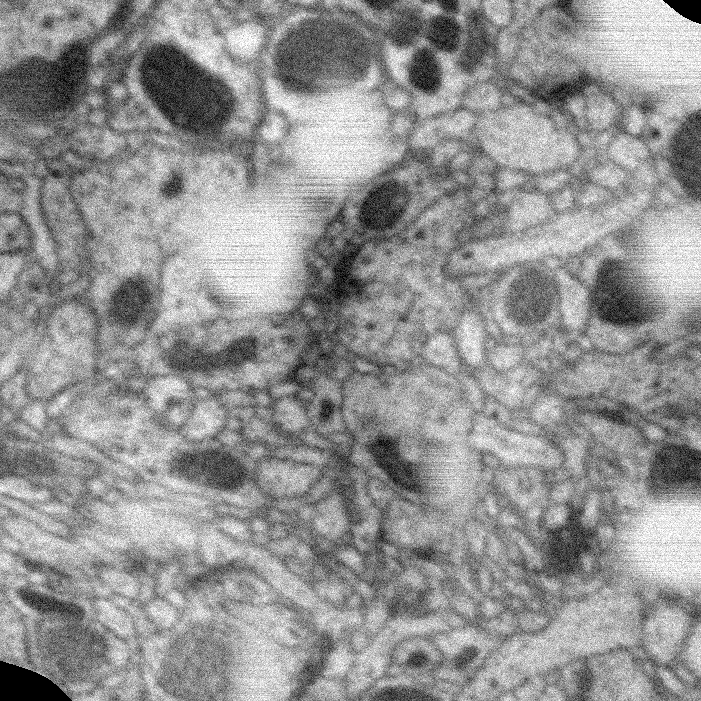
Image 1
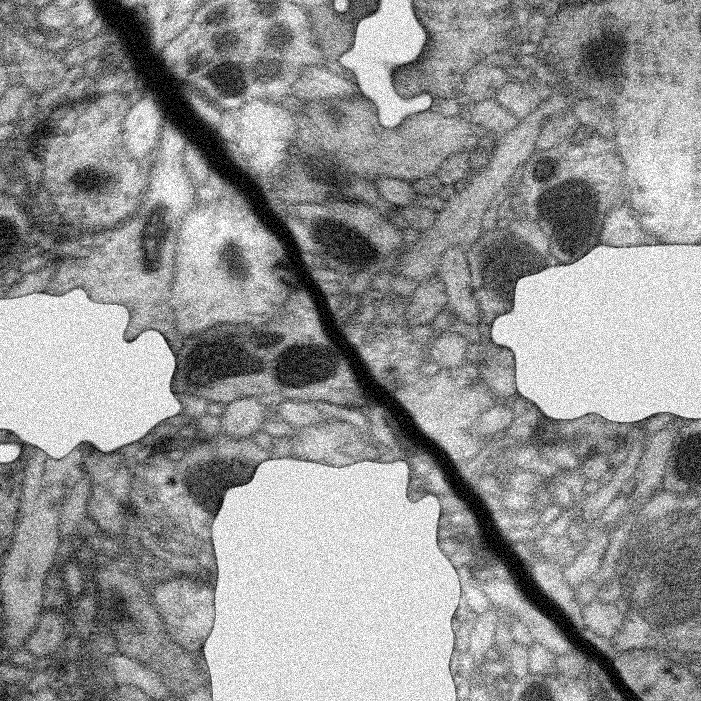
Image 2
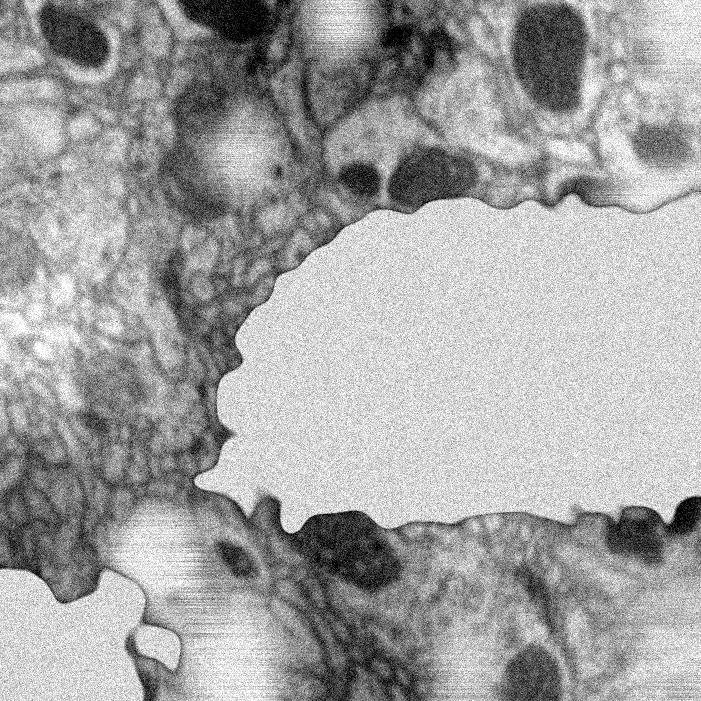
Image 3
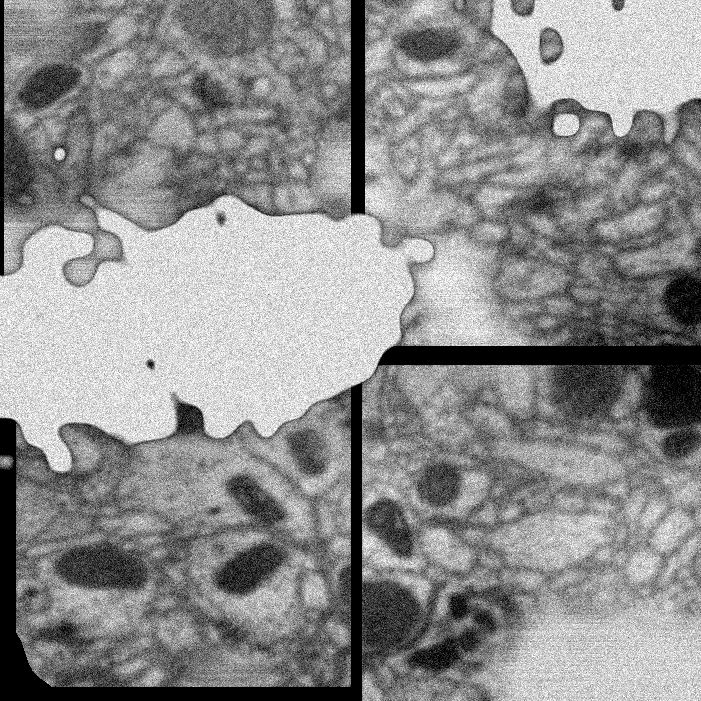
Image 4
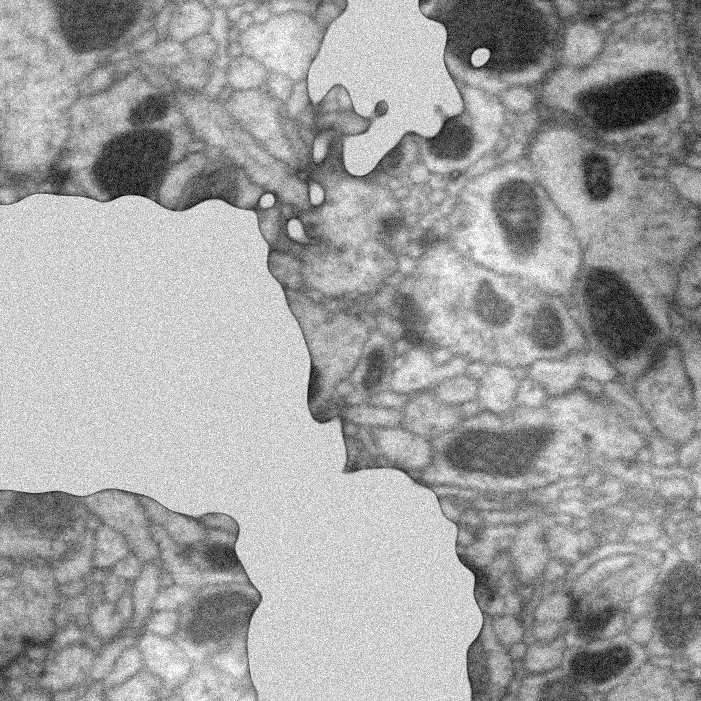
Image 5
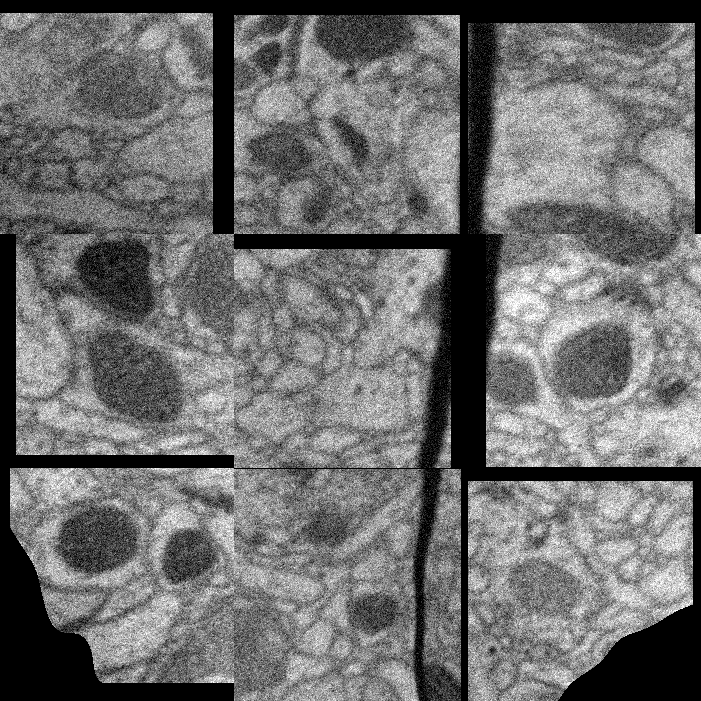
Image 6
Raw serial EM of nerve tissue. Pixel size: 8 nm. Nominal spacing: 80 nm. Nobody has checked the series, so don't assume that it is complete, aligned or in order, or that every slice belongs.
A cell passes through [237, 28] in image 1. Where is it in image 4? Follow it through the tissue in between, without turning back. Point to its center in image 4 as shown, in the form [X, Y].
[316, 595]

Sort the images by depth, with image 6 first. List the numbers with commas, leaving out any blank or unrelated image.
6, 2, 4, 5, 1, 3

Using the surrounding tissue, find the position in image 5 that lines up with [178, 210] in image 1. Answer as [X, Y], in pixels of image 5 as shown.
[589, 198]

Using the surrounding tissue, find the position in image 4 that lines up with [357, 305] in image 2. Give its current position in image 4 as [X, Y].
[422, 433]

